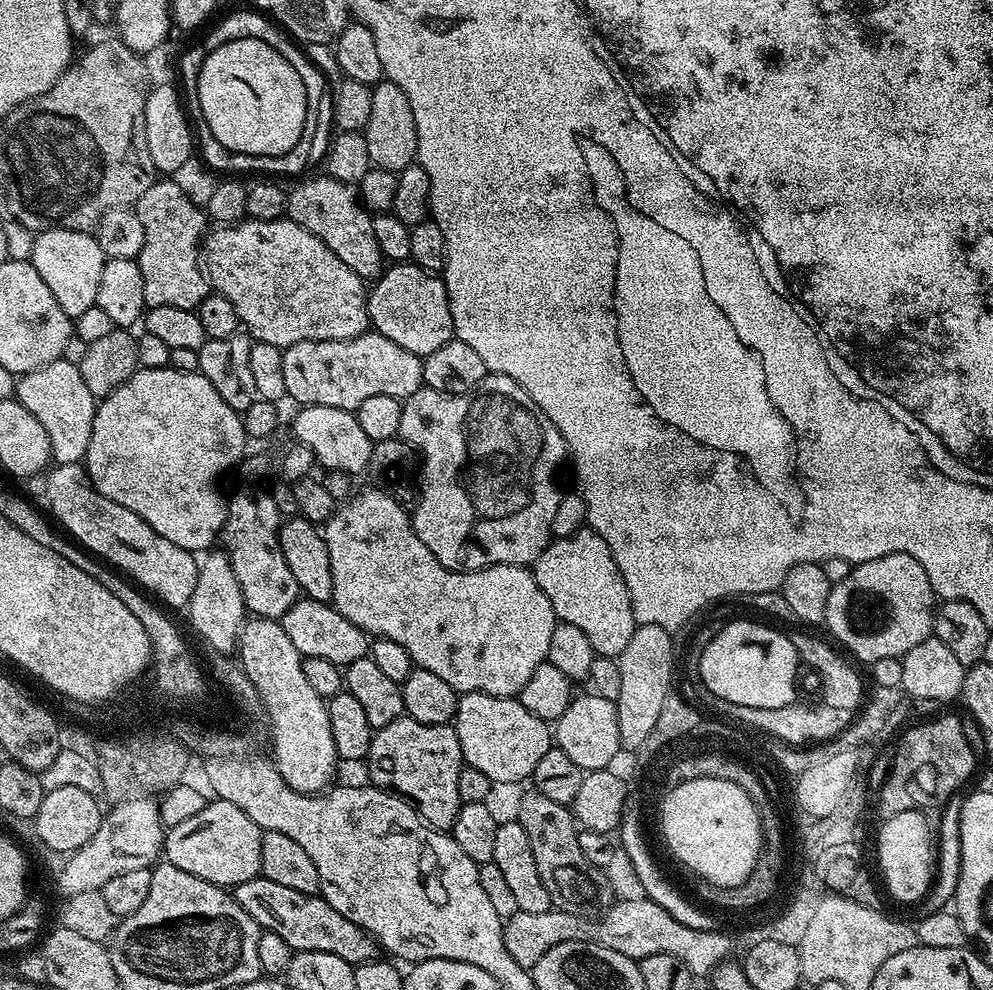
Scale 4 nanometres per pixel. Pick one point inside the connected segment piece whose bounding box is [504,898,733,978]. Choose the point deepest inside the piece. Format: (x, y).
(637, 928)

